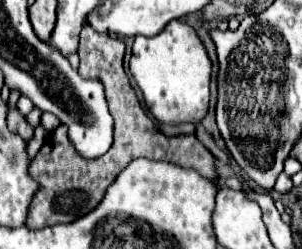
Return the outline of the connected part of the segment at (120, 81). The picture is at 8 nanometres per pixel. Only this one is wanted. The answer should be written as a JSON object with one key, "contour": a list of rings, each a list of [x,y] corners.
{"contour":[[[89,25],[81,31],[79,41],[79,75],[85,79],[99,79],[105,87],[105,97],[109,103],[109,111],[115,119],[115,141],[113,147],[97,159],[83,159],[75,153],[67,139],[67,131],[63,125],[59,125],[45,141],[45,145],[39,149],[35,159],[29,165],[31,177],[39,183],[39,193],[31,201],[31,209],[27,211],[27,229],[43,229],[45,225],[57,225],[57,223],[69,223],[91,209],[99,205],[103,199],[105,189],[113,183],[117,173],[121,173],[133,159],[137,157],[151,157],[159,161],[171,161],[181,167],[193,167],[203,177],[215,179],[215,167],[213,167],[213,155],[205,149],[205,145],[195,135],[185,137],[165,137],[155,121],[143,111],[135,91],[129,85],[129,79],[123,69],[123,55],[125,55],[125,43],[119,37],[103,35],[93,31]]]}

